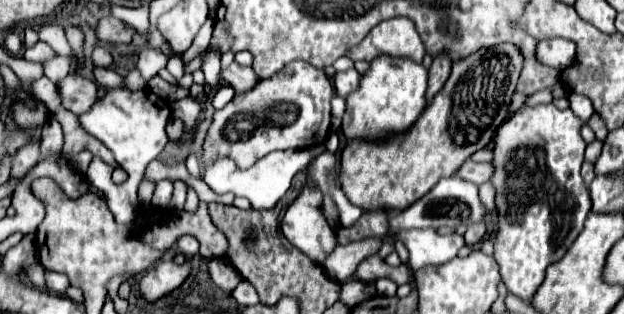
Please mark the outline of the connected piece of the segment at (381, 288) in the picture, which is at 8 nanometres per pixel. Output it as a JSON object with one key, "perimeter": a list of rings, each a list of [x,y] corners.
{"perimeter":[[[382,277],[382,279],[376,281],[376,293],[378,293],[378,295],[392,297],[392,295],[396,295],[396,287],[398,287],[398,285],[396,285],[394,281],[386,279],[386,277]]]}

